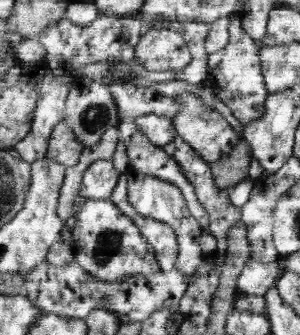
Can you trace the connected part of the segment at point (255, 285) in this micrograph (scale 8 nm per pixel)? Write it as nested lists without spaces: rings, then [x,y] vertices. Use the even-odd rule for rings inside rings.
[[[251,257],[245,263],[236,280],[237,295],[241,297],[263,297],[275,278],[275,265],[258,263]]]

